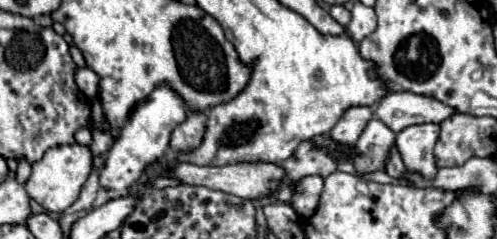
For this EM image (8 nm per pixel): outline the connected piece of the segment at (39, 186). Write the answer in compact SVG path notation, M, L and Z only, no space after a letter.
M93 129L93 145L91 147L81 147L81 145L63 145L63 147L53 147L49 149L41 161L33 163L31 177L25 183L25 191L29 193L31 199L35 199L47 213L63 213L67 207L71 207L83 183L87 181L91 173L91 161L95 155L105 155L113 147L113 135L109 129Z

